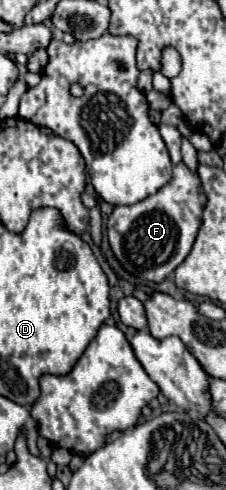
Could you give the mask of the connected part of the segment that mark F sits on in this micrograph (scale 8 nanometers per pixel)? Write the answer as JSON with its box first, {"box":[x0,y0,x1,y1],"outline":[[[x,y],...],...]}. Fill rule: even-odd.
{"box":[108,162,206,282],"outline":[[[184,162],[174,166],[172,180],[156,194],[130,206],[116,206],[108,218],[108,240],[120,264],[146,282],[162,282],[192,250],[194,238],[202,224],[206,194],[200,176]]]}

